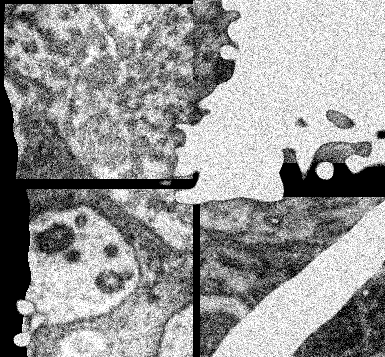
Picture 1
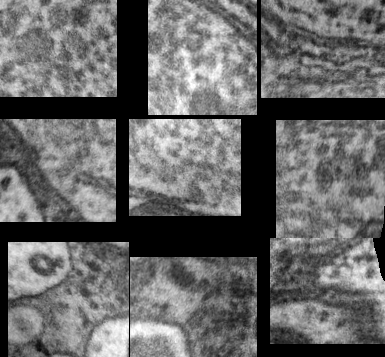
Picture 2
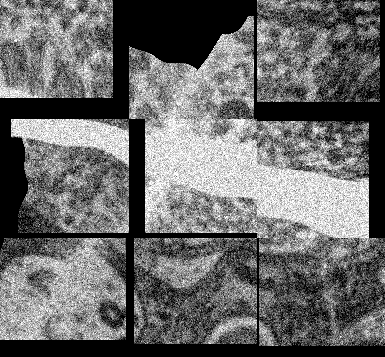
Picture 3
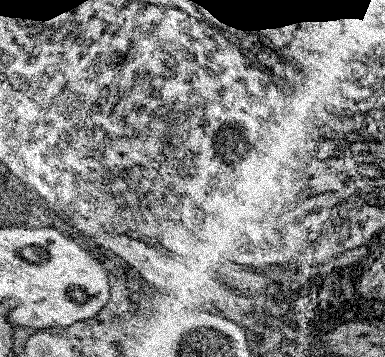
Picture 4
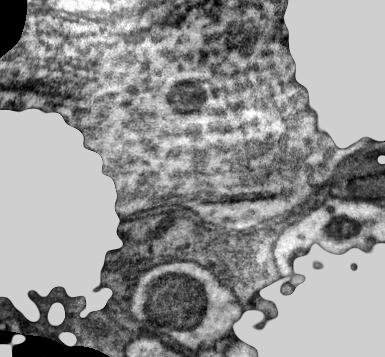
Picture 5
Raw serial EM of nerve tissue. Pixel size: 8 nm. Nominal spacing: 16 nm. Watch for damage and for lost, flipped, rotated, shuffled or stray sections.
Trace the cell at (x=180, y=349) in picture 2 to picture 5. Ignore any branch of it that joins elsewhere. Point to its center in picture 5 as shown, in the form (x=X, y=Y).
(x=180, y=300)

